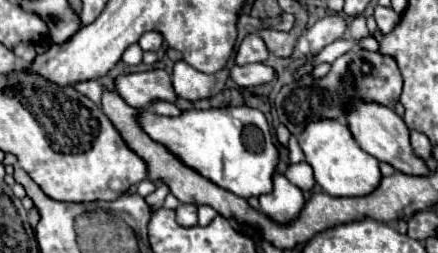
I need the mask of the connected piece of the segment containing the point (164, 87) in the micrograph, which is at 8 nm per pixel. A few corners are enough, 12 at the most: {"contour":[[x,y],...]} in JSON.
{"contour":[[165,69],[117,75],[115,91],[131,107],[177,99]]}

